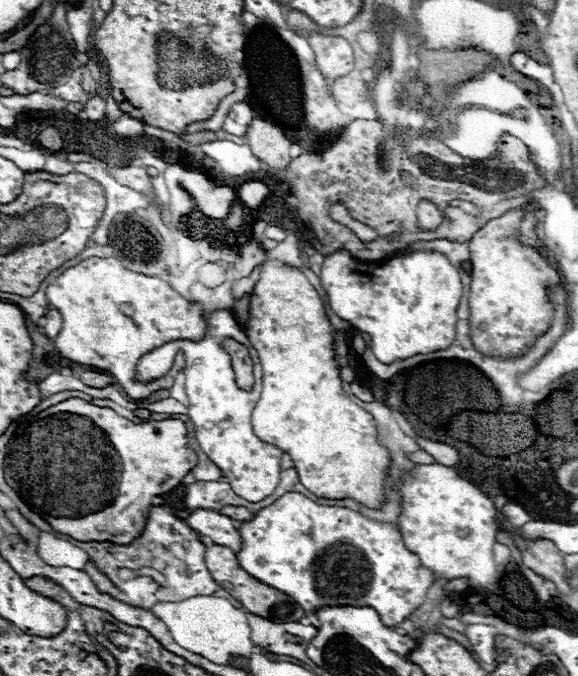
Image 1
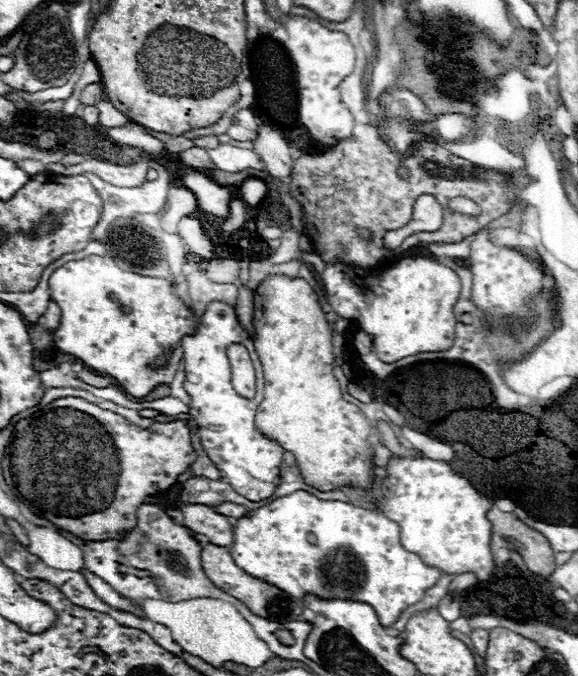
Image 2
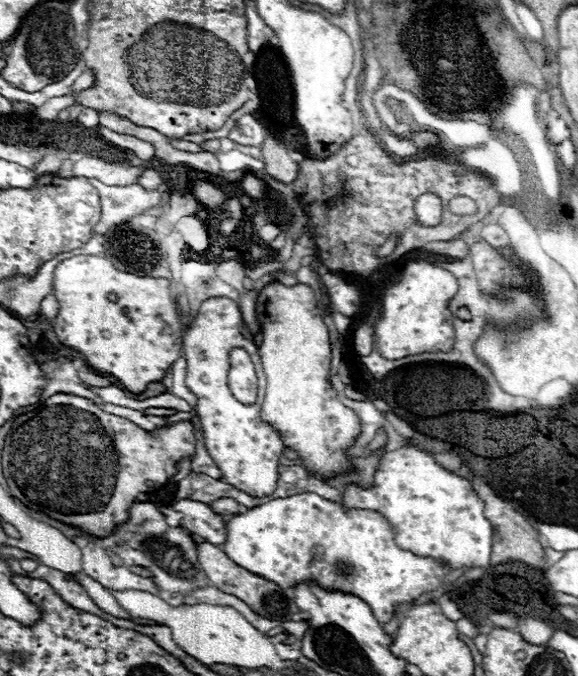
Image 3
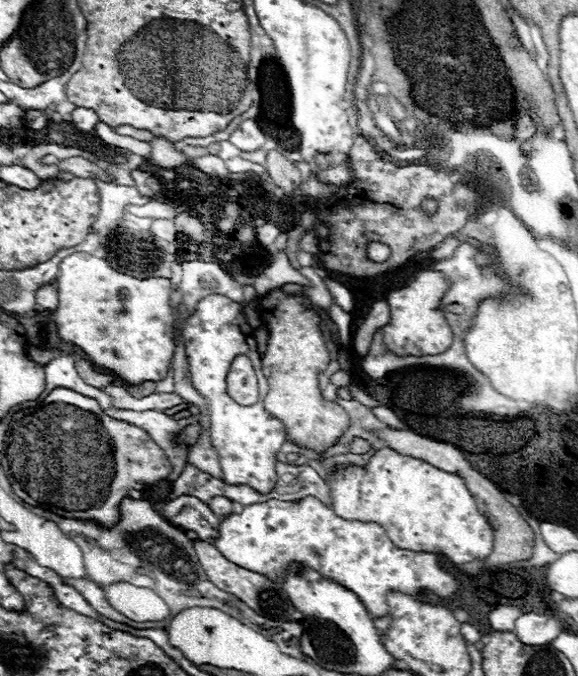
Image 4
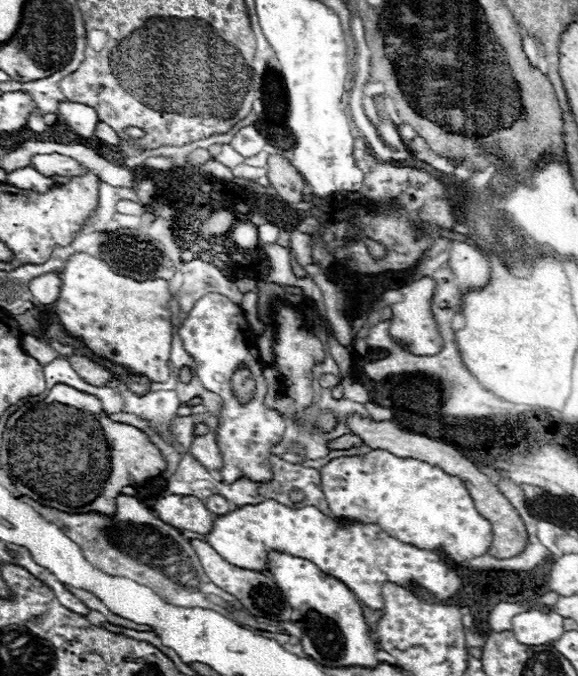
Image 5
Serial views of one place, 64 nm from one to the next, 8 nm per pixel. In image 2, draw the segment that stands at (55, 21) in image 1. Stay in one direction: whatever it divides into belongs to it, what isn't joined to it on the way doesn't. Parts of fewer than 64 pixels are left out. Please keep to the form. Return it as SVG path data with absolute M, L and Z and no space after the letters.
M56 2L48 6L38 6L34 12L26 16L20 30L24 30L24 36L18 44L16 64L12 70L2 74L2 80L14 90L22 92L38 92L50 86L62 86L78 66L78 54L76 54L78 44L72 36L66 8Z

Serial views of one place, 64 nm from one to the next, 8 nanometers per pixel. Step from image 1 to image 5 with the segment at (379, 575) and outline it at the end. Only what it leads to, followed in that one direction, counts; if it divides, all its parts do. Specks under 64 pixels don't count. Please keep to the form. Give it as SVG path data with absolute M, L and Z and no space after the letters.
M266 500L256 506L240 506L234 512L216 516L212 530L204 536L204 540L226 562L248 570L264 570L268 550L282 550L286 554L306 558L314 562L322 572L344 582L360 602L374 610L380 610L384 606L384 582L396 582L400 586L410 586L412 582L416 582L436 594L440 600L454 596L462 584L456 570L446 566L438 554L404 544L388 536L380 526L374 524L354 522L342 526L334 518L324 516L314 506L292 510L278 504L276 500Z

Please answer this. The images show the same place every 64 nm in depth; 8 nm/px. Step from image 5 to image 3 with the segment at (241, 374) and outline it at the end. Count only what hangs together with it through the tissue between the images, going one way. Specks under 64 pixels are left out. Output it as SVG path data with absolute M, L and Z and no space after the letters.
M232 350L228 386L238 402L252 404L258 396L258 382L254 374L254 364L246 350Z

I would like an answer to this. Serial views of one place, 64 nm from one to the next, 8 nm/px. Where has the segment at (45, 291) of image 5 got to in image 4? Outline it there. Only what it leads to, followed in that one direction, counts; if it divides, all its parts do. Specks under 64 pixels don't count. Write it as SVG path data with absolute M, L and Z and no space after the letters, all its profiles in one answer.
M56 280L40 286L36 290L36 302L42 310L54 310L58 306L58 288L56 288Z

